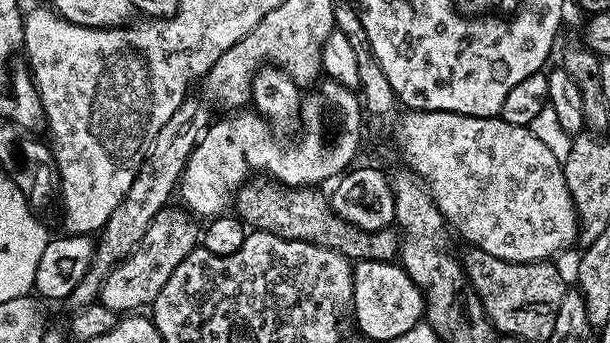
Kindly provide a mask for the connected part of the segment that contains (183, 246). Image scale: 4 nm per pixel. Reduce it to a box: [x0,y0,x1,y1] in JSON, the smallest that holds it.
[99,207,198,315]

